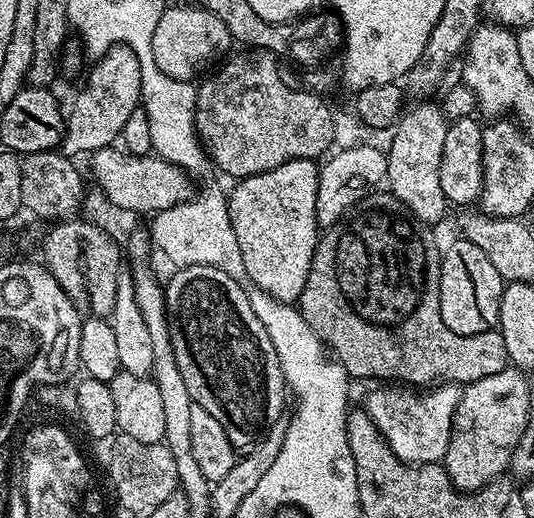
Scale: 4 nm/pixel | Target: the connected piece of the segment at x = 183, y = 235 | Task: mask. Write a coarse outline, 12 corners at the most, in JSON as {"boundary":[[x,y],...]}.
{"boundary":[[227,199],[158,212],[149,238],[175,262],[248,282]]}

